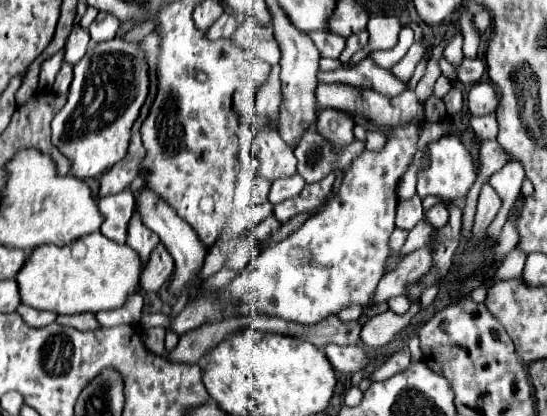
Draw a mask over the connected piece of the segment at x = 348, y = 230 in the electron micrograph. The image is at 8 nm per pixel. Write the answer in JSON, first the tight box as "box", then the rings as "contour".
{"box":[169,118,423,336],"contour":[[[413,118],[409,122],[403,122],[399,128],[391,128],[387,134],[387,142],[381,148],[381,152],[363,152],[359,158],[355,158],[349,166],[349,170],[343,172],[343,180],[339,190],[327,200],[327,204],[311,216],[299,230],[291,232],[285,240],[267,246],[261,250],[261,254],[237,276],[231,284],[225,286],[229,292],[227,300],[223,298],[203,298],[197,300],[195,304],[189,304],[183,308],[181,314],[177,314],[169,328],[177,336],[199,328],[207,322],[213,320],[223,320],[225,316],[247,316],[245,314],[245,304],[255,304],[261,312],[279,316],[285,320],[301,322],[301,324],[317,324],[325,320],[327,316],[337,314],[341,308],[349,304],[359,304],[359,306],[369,306],[373,292],[377,288],[377,282],[381,280],[381,272],[385,268],[385,260],[391,256],[389,250],[389,236],[395,230],[395,208],[397,208],[397,184],[405,170],[411,166],[415,152],[417,152],[417,140],[421,134],[423,122],[419,118]]]}

